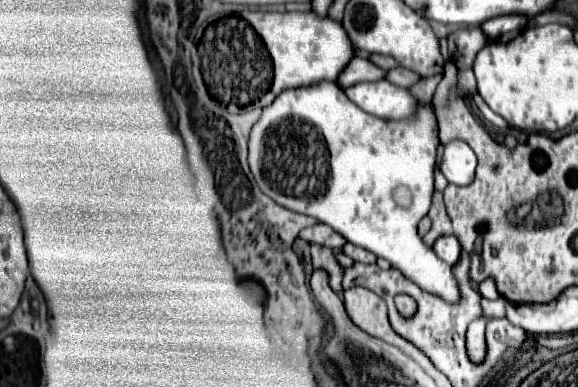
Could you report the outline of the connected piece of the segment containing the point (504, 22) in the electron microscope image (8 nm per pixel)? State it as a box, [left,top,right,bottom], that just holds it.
[482,16,526,40]

